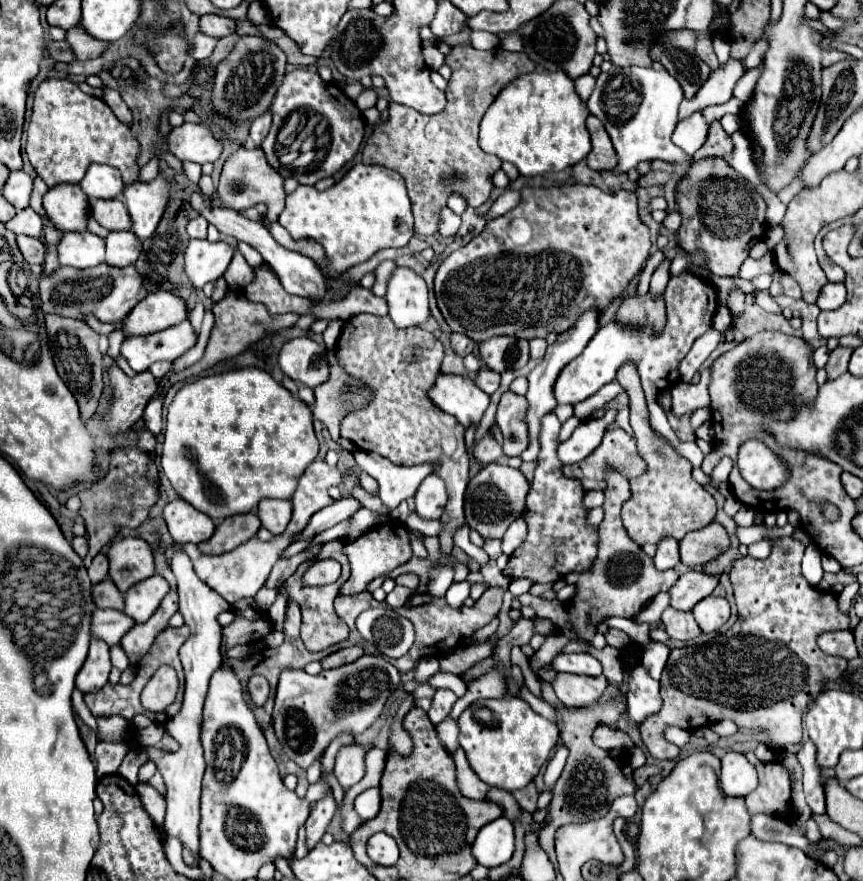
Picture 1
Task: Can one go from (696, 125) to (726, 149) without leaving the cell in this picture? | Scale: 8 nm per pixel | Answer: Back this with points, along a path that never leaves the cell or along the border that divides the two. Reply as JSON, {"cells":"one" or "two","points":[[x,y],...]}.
{"cells":"two","points":[[694,158],[695,153],[705,144],[705,141],[707,140],[710,131],[711,124]]}

